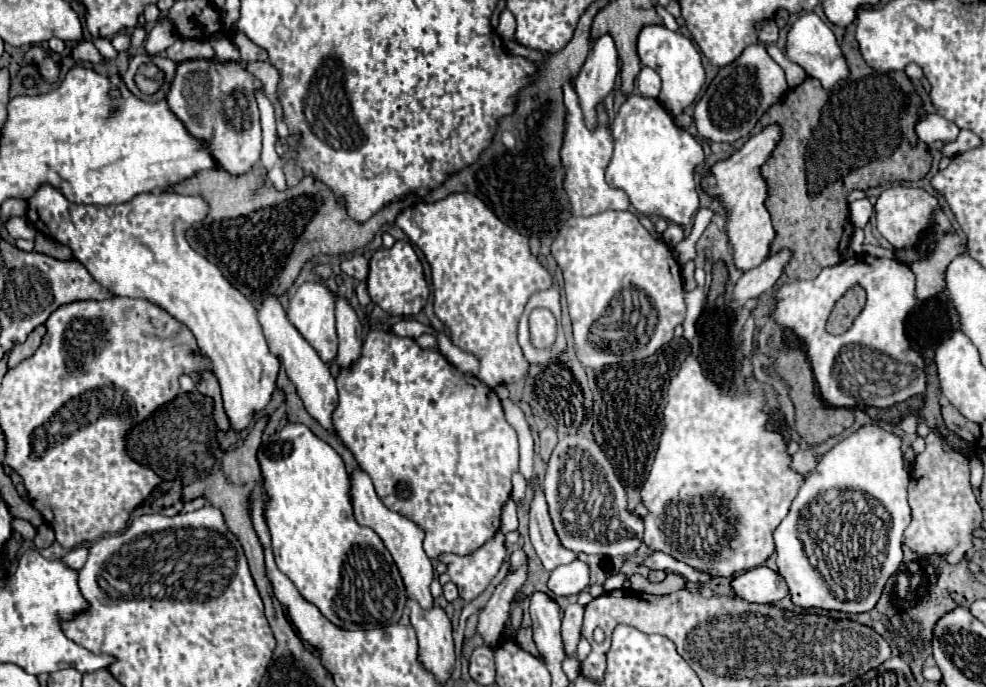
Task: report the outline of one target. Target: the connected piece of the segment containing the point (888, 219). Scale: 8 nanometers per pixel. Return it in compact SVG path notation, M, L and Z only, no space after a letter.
M896 185L886 191L876 201L876 227L884 239L888 239L896 249L900 247L914 247L922 235L924 229L932 225L932 211L938 207L938 201L918 187L906 187Z

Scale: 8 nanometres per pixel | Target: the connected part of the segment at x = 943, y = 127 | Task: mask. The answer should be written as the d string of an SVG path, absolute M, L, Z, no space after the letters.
M922 113L916 121L916 135L926 145L932 145L934 141L954 141L958 131L960 129L954 123L950 123L938 113Z

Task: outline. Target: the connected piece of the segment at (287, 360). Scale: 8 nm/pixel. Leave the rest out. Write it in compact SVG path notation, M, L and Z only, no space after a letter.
M268 295L266 299L262 299L262 303L256 309L258 313L258 321L264 329L270 353L274 353L282 365L286 367L288 377L292 379L292 383L298 389L298 395L304 401L306 411L324 427L330 431L330 415L334 411L334 403L338 403L338 391L336 391L336 383L334 377L330 375L326 363L322 363L322 359L318 357L318 353L310 347L310 343L298 333L298 329L288 321L288 315L280 303L280 299L276 295Z

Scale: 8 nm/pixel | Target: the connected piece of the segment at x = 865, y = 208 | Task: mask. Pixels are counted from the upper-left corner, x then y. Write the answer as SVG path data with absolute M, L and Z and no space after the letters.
M858 199L854 203L850 203L850 221L856 225L856 227L864 227L874 211L872 203L868 199Z

